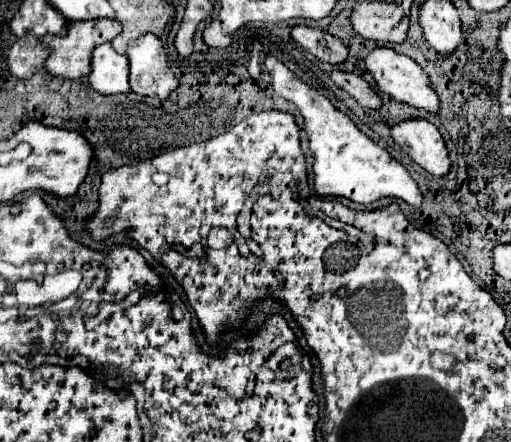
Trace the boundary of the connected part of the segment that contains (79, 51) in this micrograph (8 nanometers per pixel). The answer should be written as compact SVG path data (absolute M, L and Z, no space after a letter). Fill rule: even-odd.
M99 18L99 20L85 20L85 22L71 22L67 26L67 36L51 36L47 34L43 38L43 42L51 48L51 56L47 58L45 68L55 74L55 76L63 76L63 78L83 78L89 76L91 72L91 54L93 48L99 44L105 44L109 40L113 40L119 32L121 32L121 24L119 20L111 20L111 18Z

